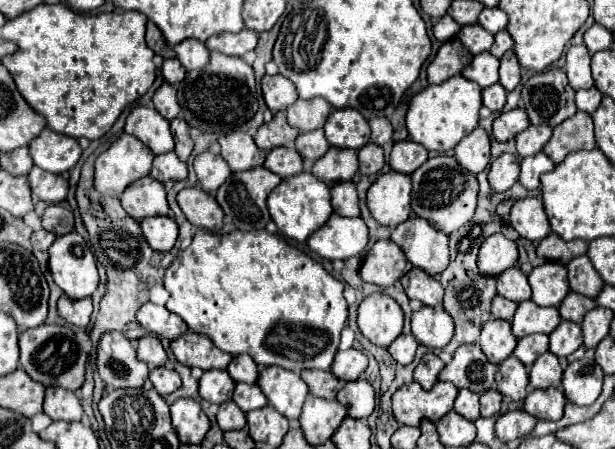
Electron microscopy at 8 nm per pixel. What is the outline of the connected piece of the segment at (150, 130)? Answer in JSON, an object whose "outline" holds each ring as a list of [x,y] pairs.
{"outline":[[[136,106],[126,118],[124,132],[138,136],[154,154],[166,154],[174,150],[174,136],[170,132],[170,124],[162,118],[154,108]]]}

